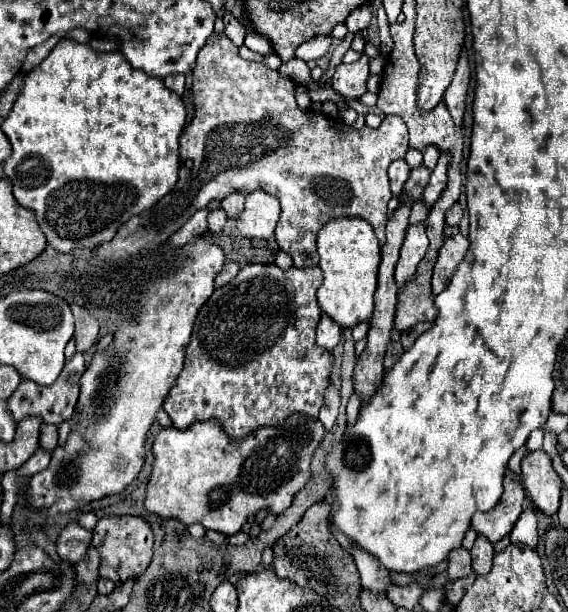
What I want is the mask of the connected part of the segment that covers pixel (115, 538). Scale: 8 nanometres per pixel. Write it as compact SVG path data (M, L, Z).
M120 515L120 517L102 517L92 531L92 545L100 551L100 577L106 577L114 583L124 583L126 579L138 579L150 559L152 559L152 529L142 517Z

